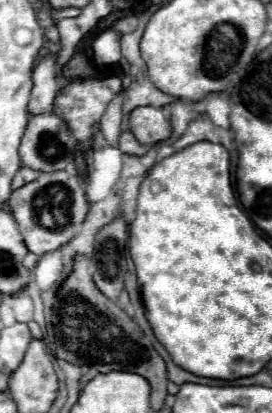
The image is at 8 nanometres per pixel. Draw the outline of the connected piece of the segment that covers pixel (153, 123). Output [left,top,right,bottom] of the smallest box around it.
[130,107,172,145]

